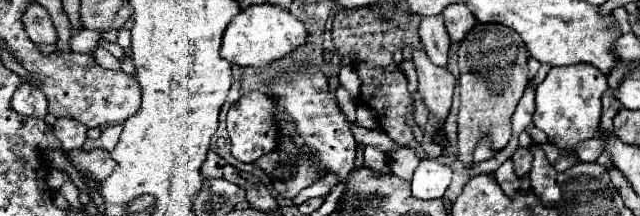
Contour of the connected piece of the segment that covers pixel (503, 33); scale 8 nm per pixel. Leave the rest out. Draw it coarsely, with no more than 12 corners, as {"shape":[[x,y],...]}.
{"shape":[[477,23],[459,45],[459,153],[495,151],[527,85],[527,47]]}

